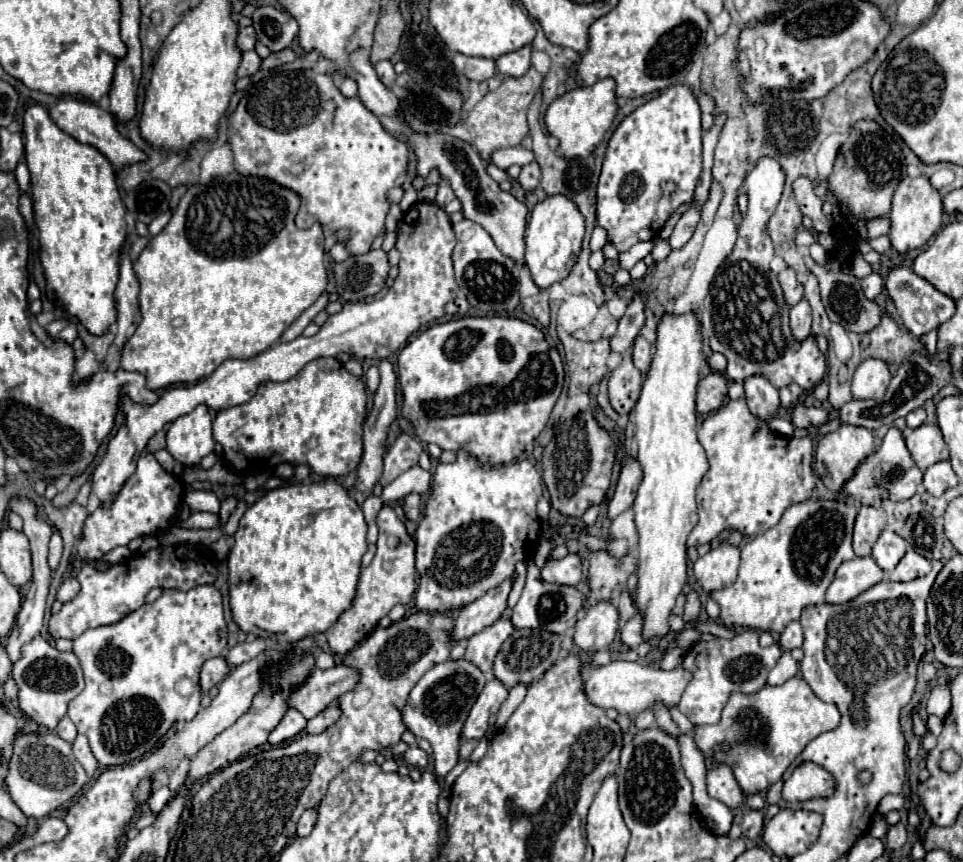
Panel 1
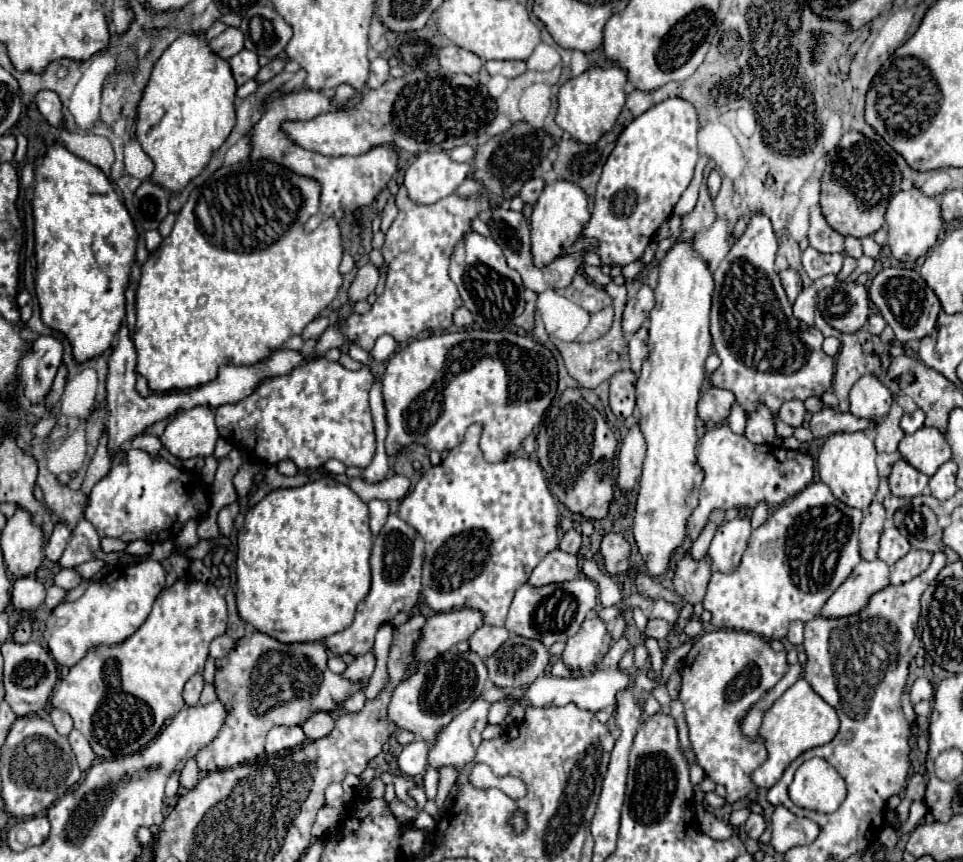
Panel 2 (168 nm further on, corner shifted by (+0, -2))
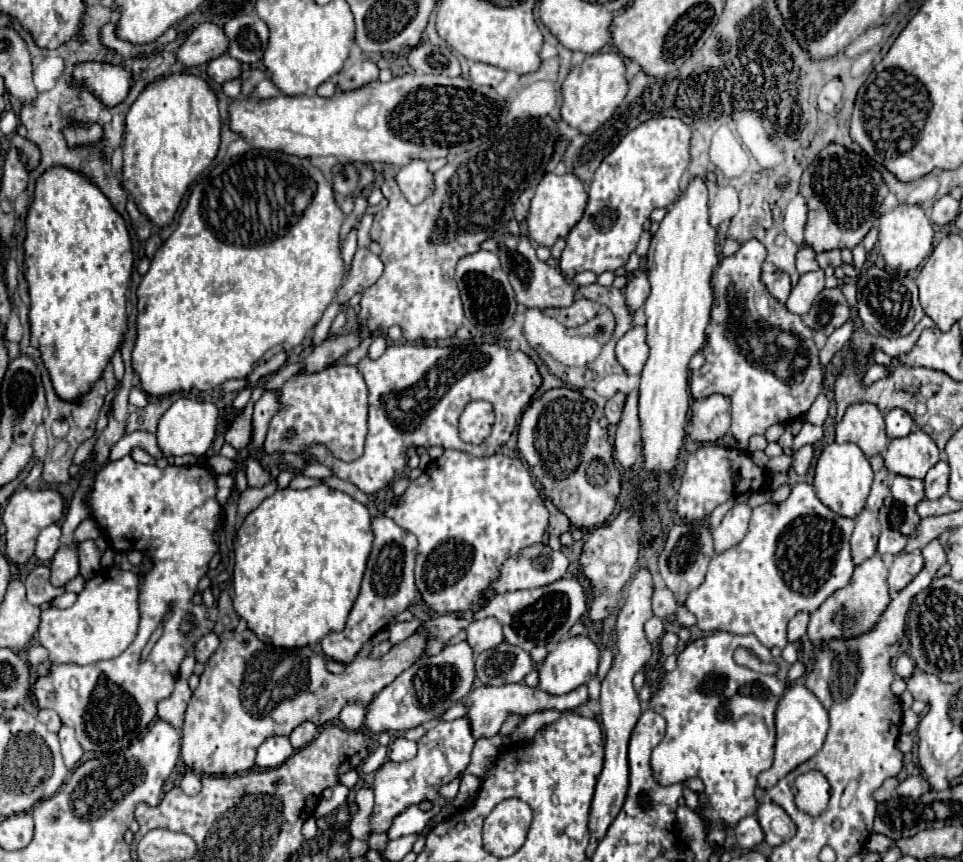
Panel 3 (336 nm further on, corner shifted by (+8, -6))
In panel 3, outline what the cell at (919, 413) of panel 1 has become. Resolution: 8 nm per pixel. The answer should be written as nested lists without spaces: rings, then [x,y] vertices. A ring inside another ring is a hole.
[[[892,409],[886,413],[886,433],[888,437],[896,439],[896,437],[906,437],[912,431],[912,417],[906,411],[900,409]]]

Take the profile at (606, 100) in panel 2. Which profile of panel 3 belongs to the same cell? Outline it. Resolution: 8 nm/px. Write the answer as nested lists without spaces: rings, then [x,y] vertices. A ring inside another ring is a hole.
[[[616,51],[586,55],[584,63],[574,67],[562,85],[560,117],[570,127],[578,129],[582,135],[592,135],[592,131],[596,131],[612,117],[614,109],[626,97],[626,91],[628,91],[626,65]]]

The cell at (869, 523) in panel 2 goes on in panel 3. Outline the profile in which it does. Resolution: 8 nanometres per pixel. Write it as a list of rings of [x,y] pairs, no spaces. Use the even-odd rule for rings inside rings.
[[[864,509],[858,517],[856,517],[856,527],[852,533],[852,559],[854,565],[860,565],[862,561],[870,559],[872,555],[876,555],[876,543],[880,537],[880,523],[878,517]]]

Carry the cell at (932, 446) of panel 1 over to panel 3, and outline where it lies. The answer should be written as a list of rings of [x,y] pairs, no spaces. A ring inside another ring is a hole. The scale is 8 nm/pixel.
[[[912,431],[906,437],[892,439],[884,463],[890,473],[922,479],[932,465],[940,461],[940,451],[934,439],[924,431]]]

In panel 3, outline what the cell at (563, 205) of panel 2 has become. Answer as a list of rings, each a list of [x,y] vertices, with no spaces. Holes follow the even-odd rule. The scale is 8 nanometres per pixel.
[[[554,173],[544,175],[544,179],[536,187],[536,195],[532,199],[530,213],[526,217],[530,241],[550,249],[556,243],[556,239],[566,237],[570,229],[580,221],[586,201],[588,201],[588,195],[584,191],[584,183],[576,175],[570,175],[570,173],[568,175],[554,175]]]

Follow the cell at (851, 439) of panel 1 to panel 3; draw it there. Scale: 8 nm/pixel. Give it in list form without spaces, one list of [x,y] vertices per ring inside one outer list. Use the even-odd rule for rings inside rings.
[[[830,443],[824,447],[822,455],[818,457],[816,463],[816,473],[814,473],[814,489],[818,499],[830,507],[834,513],[842,517],[856,517],[866,505],[868,493],[872,485],[872,467],[868,457],[856,447],[854,443]]]

